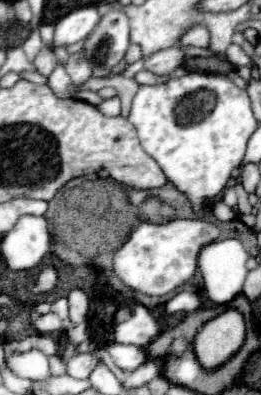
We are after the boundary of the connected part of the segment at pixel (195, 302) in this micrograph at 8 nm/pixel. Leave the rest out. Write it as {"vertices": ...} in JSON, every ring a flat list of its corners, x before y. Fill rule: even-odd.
{"vertices":[[179,292,165,304,165,312,167,314,177,314,177,312,189,314,189,312,195,312,199,306,201,306,199,292]]}

